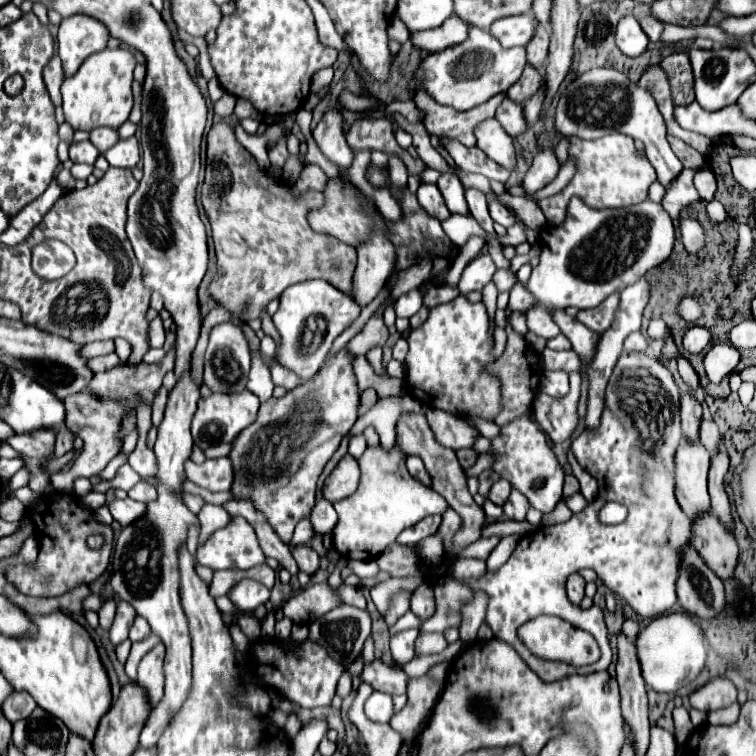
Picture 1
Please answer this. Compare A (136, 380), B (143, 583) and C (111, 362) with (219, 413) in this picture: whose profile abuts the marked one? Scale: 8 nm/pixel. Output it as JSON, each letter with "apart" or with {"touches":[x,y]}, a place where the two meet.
{"A":"apart","B":{"touches":[191,420]},"C":"apart"}

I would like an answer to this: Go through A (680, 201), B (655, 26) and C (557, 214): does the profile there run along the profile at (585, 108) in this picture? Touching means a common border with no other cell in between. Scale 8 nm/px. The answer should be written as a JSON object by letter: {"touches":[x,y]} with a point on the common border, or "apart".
{"A":{"touches":[674,177]},"B":"apart","C":{"touches":[586,139]}}

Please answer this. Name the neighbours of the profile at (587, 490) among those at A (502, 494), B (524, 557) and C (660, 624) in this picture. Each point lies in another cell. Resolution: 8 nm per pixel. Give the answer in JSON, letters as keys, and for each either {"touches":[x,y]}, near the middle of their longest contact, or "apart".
{"A":"apart","B":{"touches":[587,473]},"C":"apart"}

